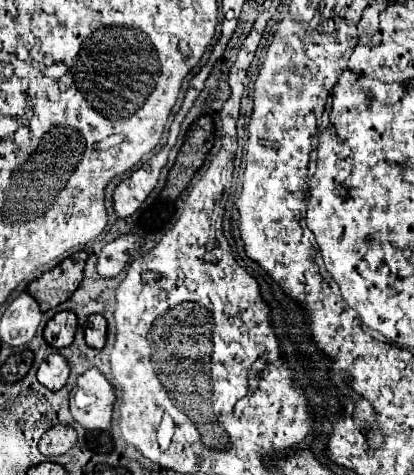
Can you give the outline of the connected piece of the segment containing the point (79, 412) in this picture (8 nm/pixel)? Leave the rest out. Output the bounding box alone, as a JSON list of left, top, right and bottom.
[69,368,113,430]

